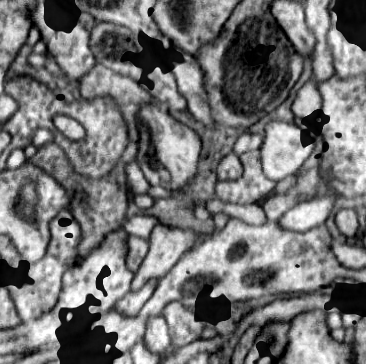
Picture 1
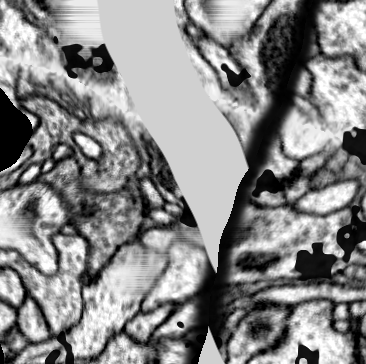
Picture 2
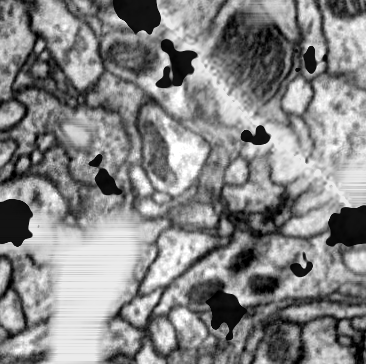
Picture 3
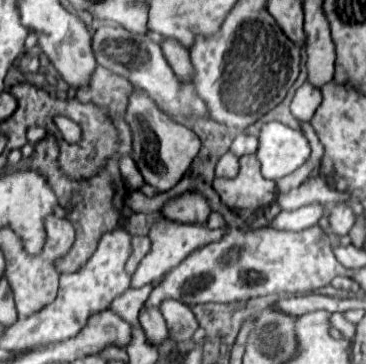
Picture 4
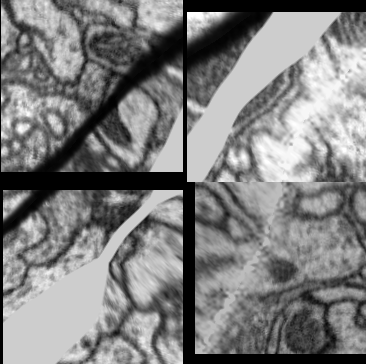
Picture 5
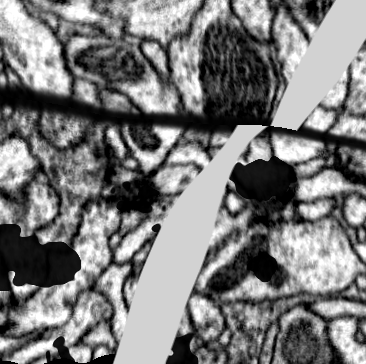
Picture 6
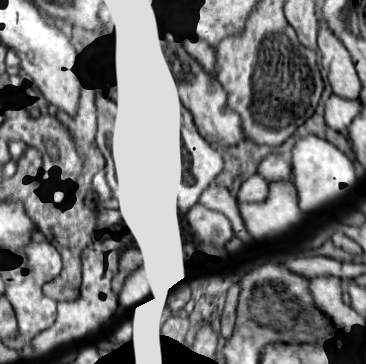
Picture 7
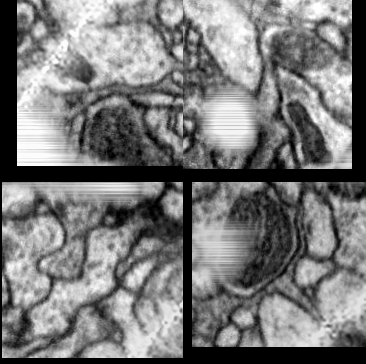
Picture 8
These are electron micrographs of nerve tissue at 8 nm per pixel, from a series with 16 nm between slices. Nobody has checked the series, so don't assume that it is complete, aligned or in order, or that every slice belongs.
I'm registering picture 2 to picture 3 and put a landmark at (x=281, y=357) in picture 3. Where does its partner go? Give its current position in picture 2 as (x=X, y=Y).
(x=261, y=337)

